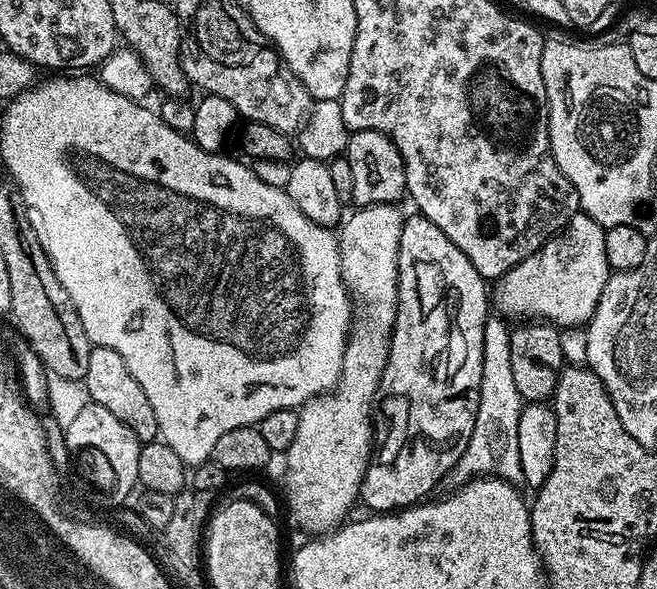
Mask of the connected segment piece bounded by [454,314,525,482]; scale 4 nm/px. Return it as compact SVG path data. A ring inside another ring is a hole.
M489 315L484 327L484 349L482 350L482 382L480 401L474 430L470 442L457 462L454 476L463 482L477 474L492 474L509 481L520 475L518 462L518 418L525 401L520 399L518 386L514 386L514 374L510 371L510 328L499 315Z

